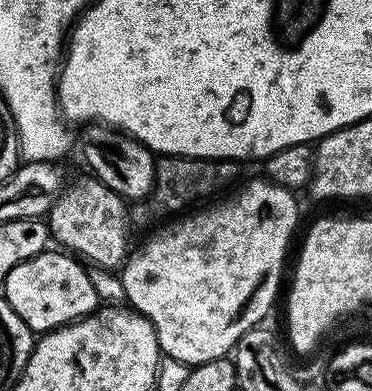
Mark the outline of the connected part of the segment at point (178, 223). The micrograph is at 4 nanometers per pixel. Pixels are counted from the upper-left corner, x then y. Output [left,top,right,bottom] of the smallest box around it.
[121,180,299,366]

